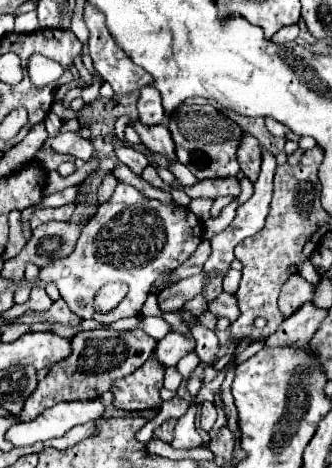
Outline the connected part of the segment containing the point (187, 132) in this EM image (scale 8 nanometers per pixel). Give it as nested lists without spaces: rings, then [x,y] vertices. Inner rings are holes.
[[[183,103],[173,115],[167,117],[167,129],[175,141],[175,155],[177,161],[187,165],[197,179],[215,179],[215,177],[229,177],[237,175],[237,149],[243,137],[243,129],[231,121],[225,113],[215,109],[213,105],[187,105]],[[205,139],[221,139],[219,143],[205,141]]]

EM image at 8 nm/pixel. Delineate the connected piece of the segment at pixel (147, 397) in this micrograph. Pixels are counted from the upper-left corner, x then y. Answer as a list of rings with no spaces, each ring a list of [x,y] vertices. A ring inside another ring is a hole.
[[[149,357],[135,373],[115,381],[113,395],[115,407],[125,411],[143,411],[161,405],[159,389],[163,387],[165,367],[153,357]]]

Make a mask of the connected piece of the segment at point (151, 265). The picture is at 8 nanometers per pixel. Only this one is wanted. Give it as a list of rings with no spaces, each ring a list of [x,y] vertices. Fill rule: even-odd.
[[[119,183],[113,197],[105,201],[83,227],[75,251],[67,259],[41,269],[39,287],[55,281],[61,297],[77,317],[95,319],[103,325],[109,325],[117,319],[139,315],[155,279],[185,263],[201,243],[201,235],[203,225],[187,205],[149,199],[133,185]],[[109,281],[125,281],[129,285],[129,293],[115,309],[97,313],[93,307],[95,295]]]

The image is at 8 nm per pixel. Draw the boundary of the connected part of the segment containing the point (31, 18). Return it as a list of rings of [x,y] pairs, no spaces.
[[[23,13],[15,19],[15,31],[17,33],[35,33],[39,29],[37,13]]]

